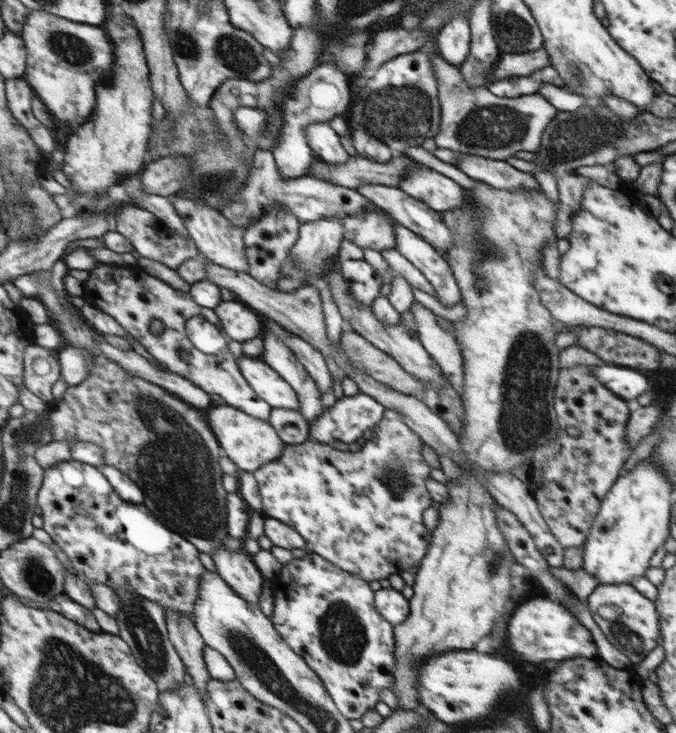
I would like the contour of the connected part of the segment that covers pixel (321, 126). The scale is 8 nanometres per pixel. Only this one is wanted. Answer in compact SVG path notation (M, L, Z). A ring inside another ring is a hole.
M317 122L309 126L308 142L316 156L329 164L344 164L350 155L340 143L339 135L328 122Z

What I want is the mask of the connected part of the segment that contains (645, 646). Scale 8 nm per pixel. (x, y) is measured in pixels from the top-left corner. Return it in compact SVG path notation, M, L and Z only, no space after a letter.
M631 584L598 585L588 597L589 611L602 633L620 652L631 660L636 668L644 657L658 644L660 618L655 602L640 594Z

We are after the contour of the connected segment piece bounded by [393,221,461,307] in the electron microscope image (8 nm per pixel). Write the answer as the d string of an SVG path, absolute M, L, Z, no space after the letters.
M398 221L393 222L393 229L397 237L395 249L430 281L437 300L453 307L461 299L461 291L444 254Z

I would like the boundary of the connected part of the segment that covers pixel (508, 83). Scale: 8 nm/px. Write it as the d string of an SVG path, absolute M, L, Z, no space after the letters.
M546 66L542 70L532 72L532 75L526 76L526 78L512 76L504 78L500 82L494 82L494 84L490 84L487 90L496 96L516 98L536 93L544 83L564 88L564 81L562 81L562 77L558 76L558 72L553 67Z

